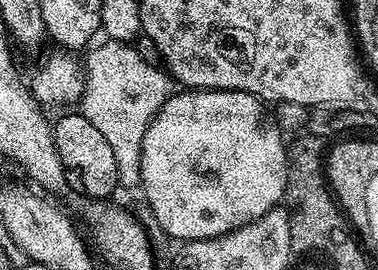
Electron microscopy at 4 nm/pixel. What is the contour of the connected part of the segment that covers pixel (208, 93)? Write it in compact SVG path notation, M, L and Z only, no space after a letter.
M181 89L166 100L166 104L156 113L154 120L146 128L146 136L142 140L142 172L140 186L144 190L144 198L156 217L156 222L172 238L181 238L181 243L197 242L207 238L217 238L223 234L234 232L243 226L250 226L254 220L266 216L266 212L277 209L285 201L284 189L288 187L288 148L285 135L269 107L252 94L237 90L194 90Z

